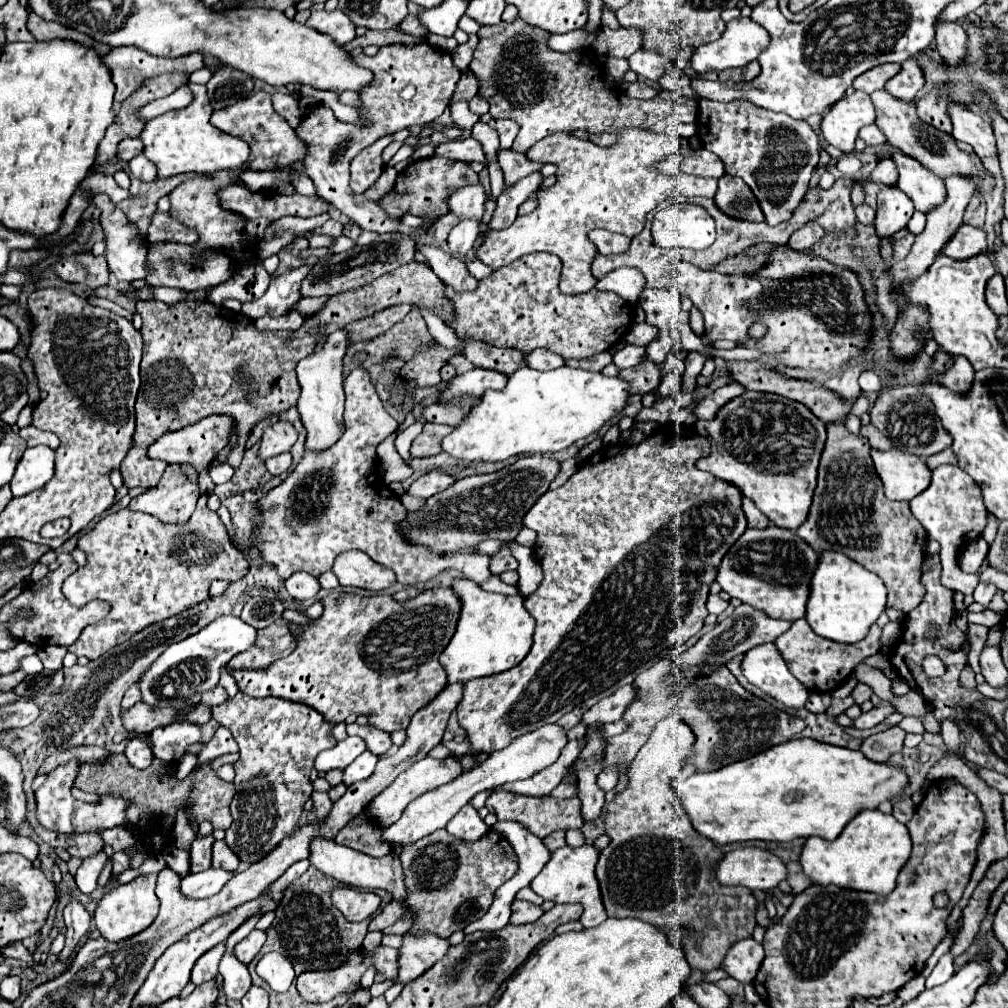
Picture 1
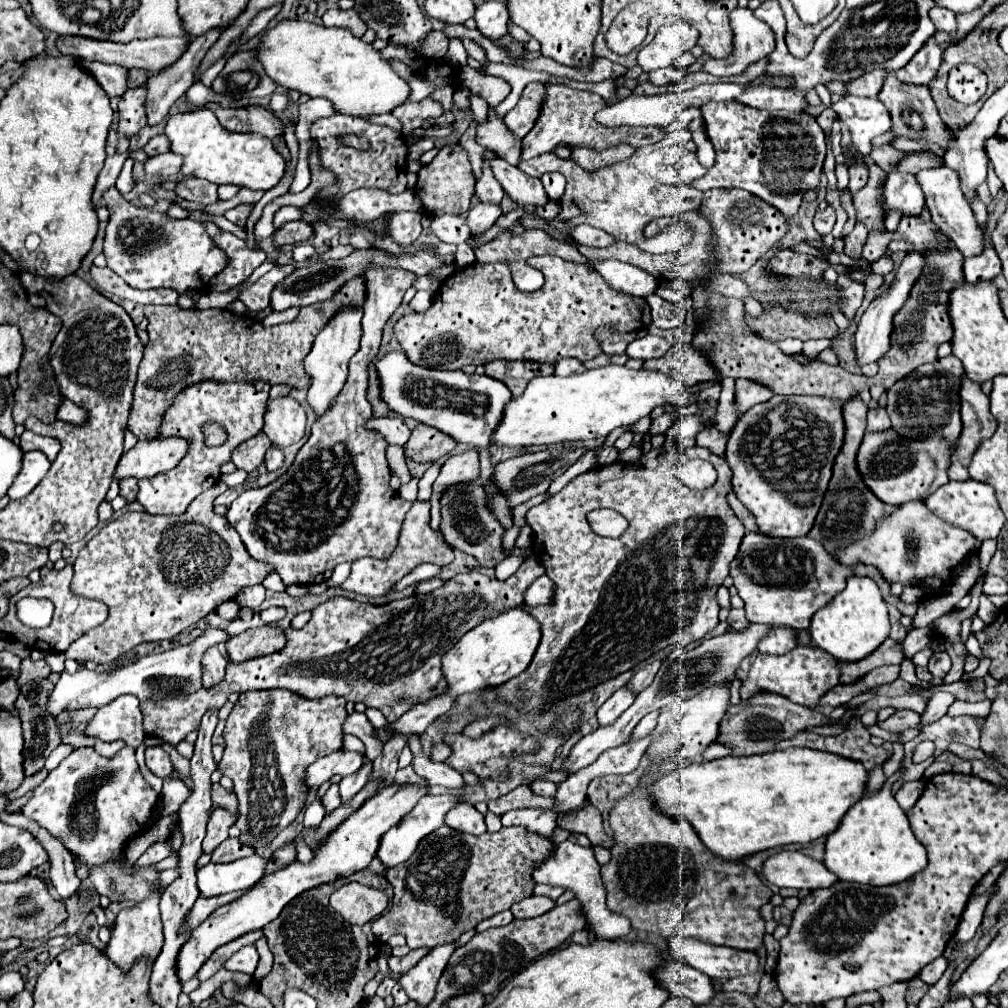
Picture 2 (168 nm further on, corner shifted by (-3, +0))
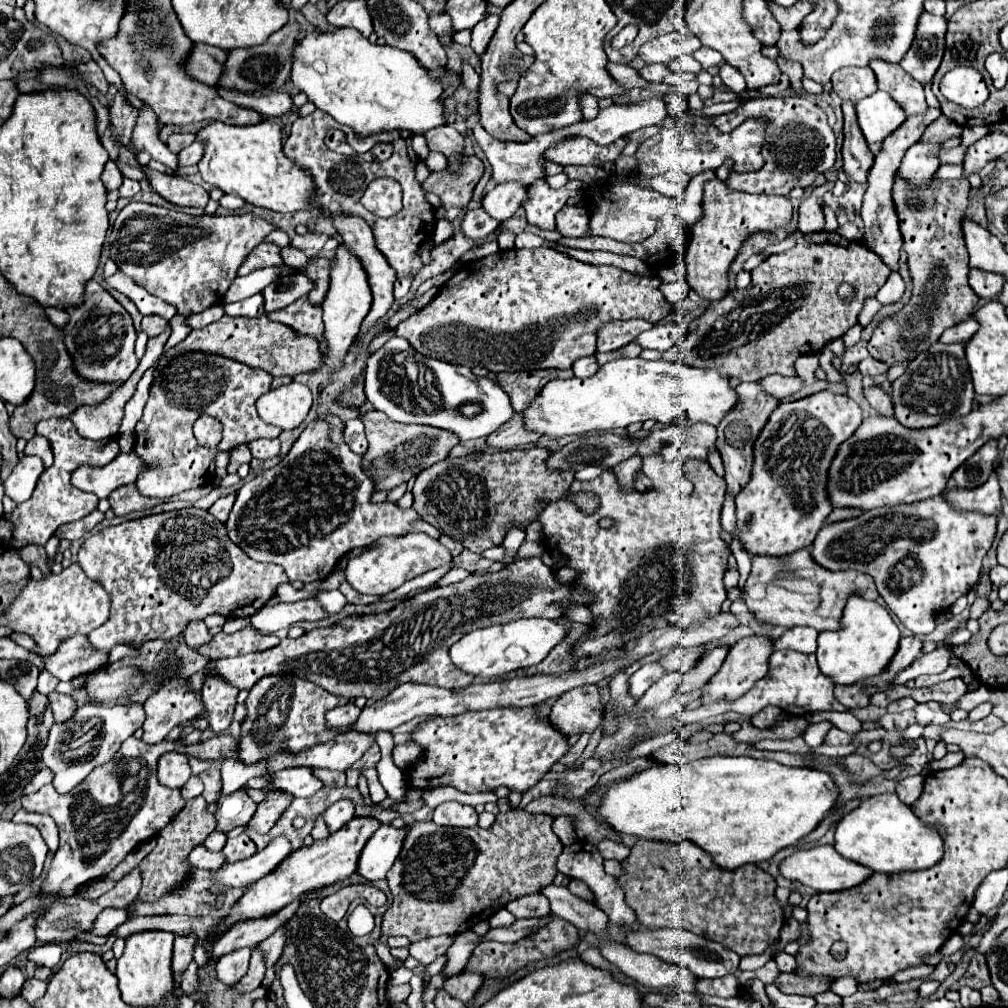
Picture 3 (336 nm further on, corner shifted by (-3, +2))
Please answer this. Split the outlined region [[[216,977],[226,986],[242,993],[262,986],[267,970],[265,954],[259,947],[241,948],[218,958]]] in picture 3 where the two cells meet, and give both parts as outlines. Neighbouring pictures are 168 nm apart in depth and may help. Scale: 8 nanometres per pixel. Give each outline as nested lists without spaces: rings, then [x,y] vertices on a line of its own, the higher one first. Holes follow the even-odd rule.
[[[241,948],[218,958],[216,977],[226,986],[235,987],[247,974],[252,949]]]
[[[259,947],[253,948],[250,955],[250,967],[247,974],[240,982],[233,987],[235,991],[242,993],[252,992],[262,986],[267,970],[265,954]]]

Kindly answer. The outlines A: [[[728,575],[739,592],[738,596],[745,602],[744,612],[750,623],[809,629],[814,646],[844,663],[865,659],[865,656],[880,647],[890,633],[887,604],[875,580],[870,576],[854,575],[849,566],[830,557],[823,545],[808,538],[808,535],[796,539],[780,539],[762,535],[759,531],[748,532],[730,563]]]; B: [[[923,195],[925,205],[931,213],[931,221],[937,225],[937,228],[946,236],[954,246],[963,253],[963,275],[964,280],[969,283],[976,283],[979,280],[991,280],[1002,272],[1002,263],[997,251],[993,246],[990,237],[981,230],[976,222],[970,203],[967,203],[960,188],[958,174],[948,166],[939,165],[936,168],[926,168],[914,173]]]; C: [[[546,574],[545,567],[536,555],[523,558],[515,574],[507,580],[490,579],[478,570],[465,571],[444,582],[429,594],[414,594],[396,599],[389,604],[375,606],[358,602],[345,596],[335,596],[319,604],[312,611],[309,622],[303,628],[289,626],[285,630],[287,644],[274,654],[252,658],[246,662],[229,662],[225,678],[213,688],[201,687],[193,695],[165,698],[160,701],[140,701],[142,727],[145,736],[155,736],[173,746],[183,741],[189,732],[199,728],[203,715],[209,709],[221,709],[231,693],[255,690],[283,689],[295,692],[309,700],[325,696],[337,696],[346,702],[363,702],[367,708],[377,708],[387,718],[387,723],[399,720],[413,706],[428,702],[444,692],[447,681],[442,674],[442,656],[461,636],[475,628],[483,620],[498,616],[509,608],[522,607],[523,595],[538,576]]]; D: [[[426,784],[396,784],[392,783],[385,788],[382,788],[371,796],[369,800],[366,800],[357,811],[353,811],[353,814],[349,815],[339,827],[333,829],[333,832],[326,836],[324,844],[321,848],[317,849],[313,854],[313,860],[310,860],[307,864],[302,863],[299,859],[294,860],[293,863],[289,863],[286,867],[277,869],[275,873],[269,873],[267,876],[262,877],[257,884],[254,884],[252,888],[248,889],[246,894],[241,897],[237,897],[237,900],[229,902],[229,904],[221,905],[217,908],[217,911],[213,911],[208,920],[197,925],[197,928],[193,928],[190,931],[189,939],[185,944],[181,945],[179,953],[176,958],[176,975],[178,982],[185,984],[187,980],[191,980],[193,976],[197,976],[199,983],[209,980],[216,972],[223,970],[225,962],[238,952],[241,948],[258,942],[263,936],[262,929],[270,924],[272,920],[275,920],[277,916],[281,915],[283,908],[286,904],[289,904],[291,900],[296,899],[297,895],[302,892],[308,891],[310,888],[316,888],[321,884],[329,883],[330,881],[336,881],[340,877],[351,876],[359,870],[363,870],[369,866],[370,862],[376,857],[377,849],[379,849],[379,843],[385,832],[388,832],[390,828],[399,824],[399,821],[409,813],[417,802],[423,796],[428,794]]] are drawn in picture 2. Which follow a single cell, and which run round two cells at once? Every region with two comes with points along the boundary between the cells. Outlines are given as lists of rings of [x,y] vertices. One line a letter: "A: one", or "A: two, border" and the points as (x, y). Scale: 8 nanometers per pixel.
A: two, border (853, 575), (851, 574), (845, 580), (844, 587), (811, 617), (808, 628)
B: two, border (986, 235), (983, 238), (983, 249), (978, 254), (964, 257)
C: one
D: two, border (261, 931), (248, 931), (227, 943), (223, 943), (200, 966), (196, 971), (196, 975)

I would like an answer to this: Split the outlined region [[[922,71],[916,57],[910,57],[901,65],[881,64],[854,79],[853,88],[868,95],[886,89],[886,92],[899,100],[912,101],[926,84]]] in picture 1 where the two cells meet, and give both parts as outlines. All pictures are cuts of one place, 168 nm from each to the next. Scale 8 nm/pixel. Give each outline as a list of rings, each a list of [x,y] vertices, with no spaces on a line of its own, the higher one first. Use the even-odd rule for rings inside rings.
[[[910,57],[901,64],[898,74],[895,74],[885,84],[886,92],[899,100],[912,101],[919,90],[926,84],[924,72],[916,57]]]
[[[895,63],[881,64],[868,72],[864,72],[857,79],[854,79],[853,88],[872,95],[877,90],[885,89],[885,84],[895,74],[900,72],[901,65]]]

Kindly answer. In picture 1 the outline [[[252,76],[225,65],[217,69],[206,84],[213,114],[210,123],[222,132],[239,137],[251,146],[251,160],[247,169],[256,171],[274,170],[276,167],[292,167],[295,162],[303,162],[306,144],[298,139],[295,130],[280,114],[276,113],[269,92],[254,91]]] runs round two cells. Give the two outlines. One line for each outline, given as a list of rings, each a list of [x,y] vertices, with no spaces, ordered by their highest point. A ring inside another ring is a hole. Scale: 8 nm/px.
[[[225,65],[217,69],[206,84],[207,94],[211,100],[213,111],[232,106],[239,100],[245,100],[253,94],[254,80],[252,76]]]
[[[253,91],[245,100],[239,100],[232,106],[213,111],[210,123],[222,132],[239,137],[251,146],[251,160],[247,169],[256,171],[274,170],[276,167],[292,167],[295,162],[303,162],[306,156],[306,144],[298,139],[295,130],[280,114],[276,113],[269,92]]]

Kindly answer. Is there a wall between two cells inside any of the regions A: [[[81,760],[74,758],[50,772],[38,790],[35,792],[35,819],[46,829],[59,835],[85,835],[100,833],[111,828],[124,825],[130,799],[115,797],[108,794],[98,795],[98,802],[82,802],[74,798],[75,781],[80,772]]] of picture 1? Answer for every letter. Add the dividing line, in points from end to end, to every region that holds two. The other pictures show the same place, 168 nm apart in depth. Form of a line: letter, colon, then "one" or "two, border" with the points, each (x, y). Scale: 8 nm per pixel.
A: one

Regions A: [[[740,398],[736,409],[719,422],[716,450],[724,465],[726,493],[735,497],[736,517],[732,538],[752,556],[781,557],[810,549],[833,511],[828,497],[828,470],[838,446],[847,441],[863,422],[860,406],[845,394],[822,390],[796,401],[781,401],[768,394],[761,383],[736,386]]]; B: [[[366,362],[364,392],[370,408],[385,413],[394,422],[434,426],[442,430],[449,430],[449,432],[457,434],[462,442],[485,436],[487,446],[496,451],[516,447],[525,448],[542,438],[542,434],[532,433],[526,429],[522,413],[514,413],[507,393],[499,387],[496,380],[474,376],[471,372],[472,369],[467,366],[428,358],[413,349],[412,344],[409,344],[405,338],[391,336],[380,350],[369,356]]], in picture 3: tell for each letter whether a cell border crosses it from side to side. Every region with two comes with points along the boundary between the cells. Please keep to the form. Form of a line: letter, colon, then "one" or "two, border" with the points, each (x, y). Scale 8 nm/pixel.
A: two, border (781, 401), (769, 415), (753, 442), (753, 464), (750, 477), (735, 497)
B: two, border (514, 415), (500, 426), (486, 437)

